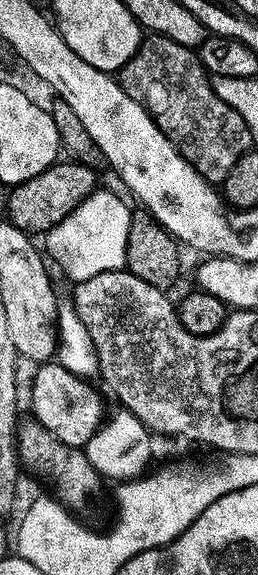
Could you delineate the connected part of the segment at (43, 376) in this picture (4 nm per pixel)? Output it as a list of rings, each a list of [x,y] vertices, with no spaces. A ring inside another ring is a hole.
[[[52,361],[41,366],[36,375],[36,400],[32,407],[36,410],[35,418],[51,435],[57,435],[67,447],[84,449],[95,437],[105,422],[104,403],[100,395],[91,387],[87,378],[80,378],[70,373],[59,362]]]

